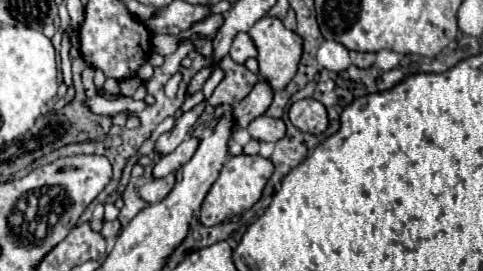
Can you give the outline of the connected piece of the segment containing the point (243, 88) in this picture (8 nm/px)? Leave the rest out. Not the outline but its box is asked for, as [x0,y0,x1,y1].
[208,56,258,108]

